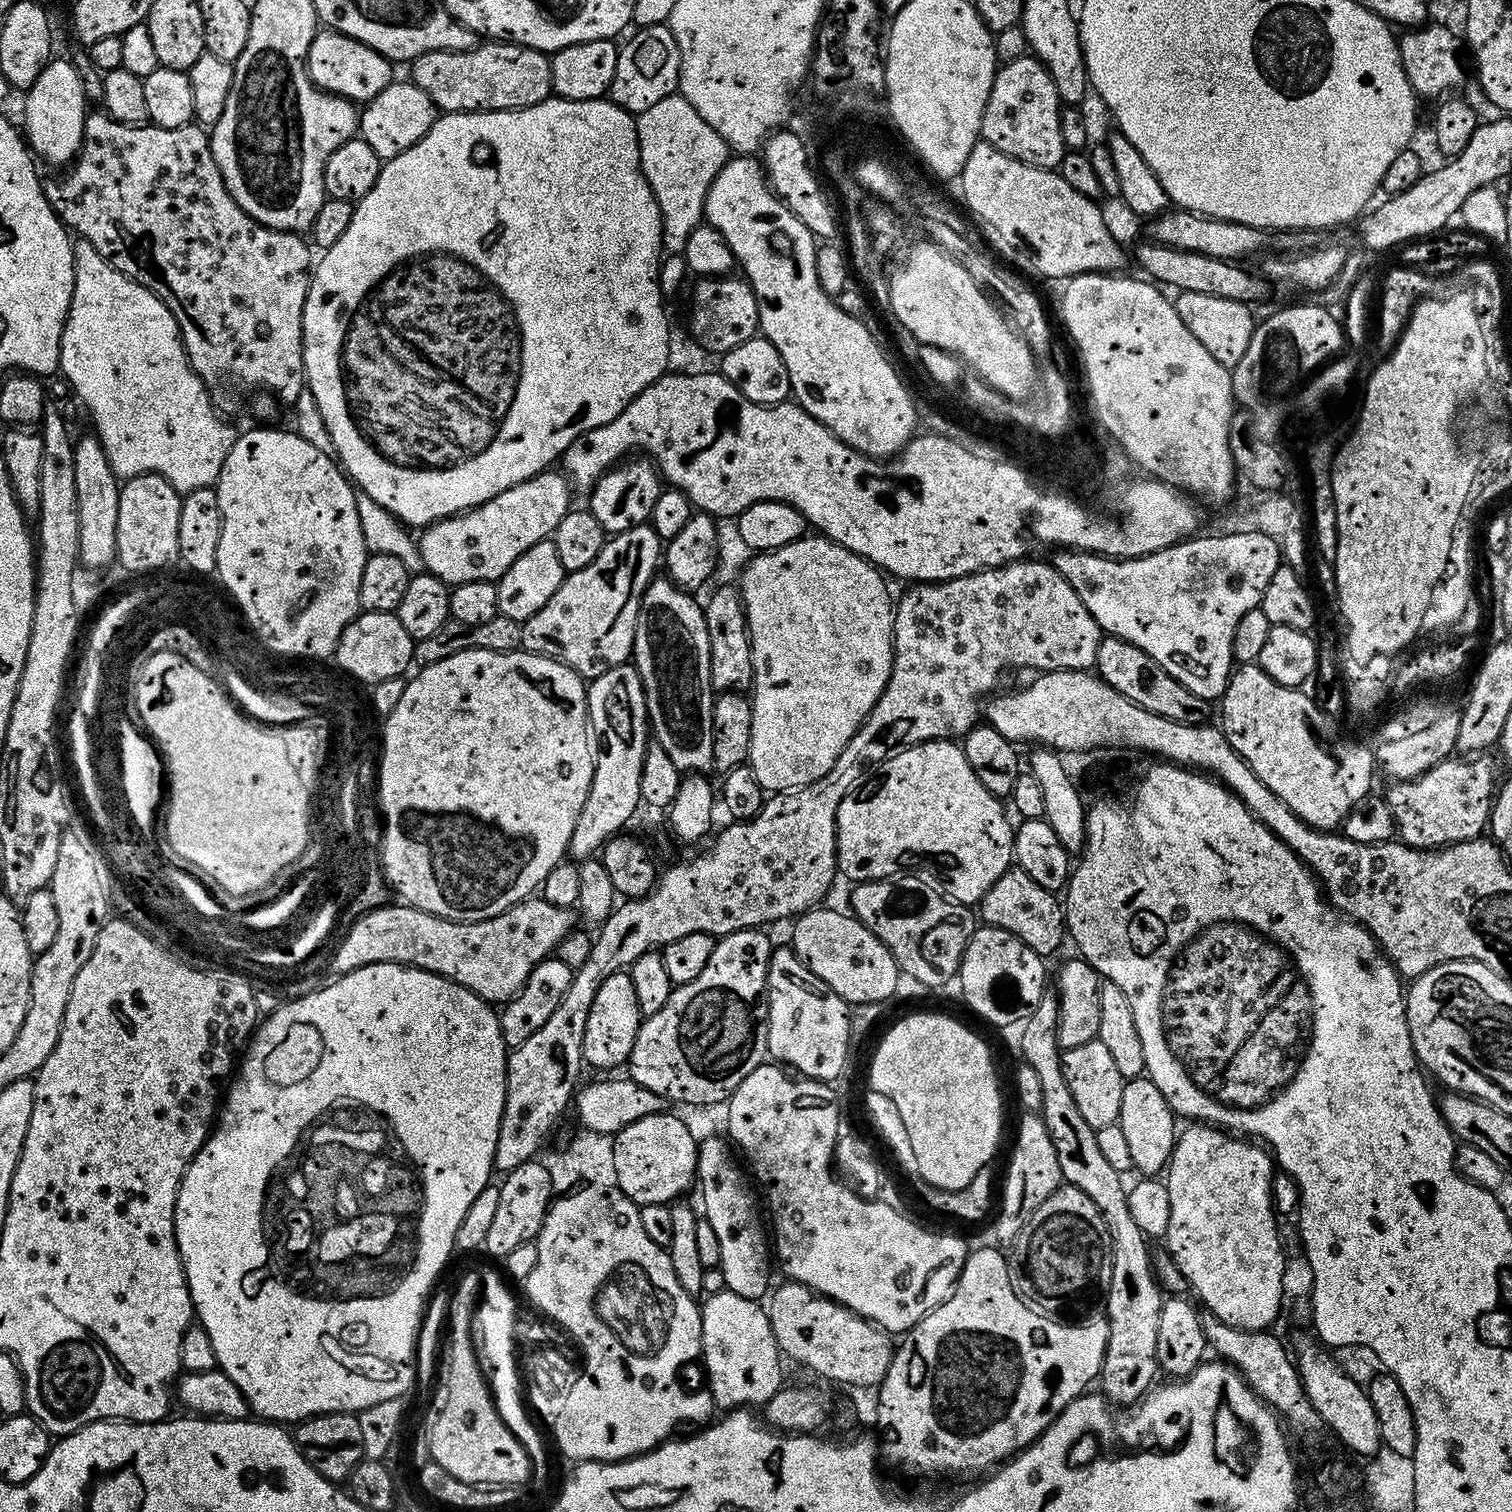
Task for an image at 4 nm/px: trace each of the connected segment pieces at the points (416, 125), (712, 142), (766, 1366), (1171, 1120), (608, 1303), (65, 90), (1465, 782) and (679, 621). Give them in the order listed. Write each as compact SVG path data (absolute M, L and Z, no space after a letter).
M397 79L386 86L386 90L367 101L360 112L359 139L365 140L382 162L410 150L410 146L417 144L429 132L438 115L436 103L426 94L426 90L404 80Z
M679 94L662 98L650 109L637 115L635 121L640 169L662 214L660 242L663 251L668 254L683 253L686 238L690 238L690 230L697 228L704 220L704 203L712 179L730 159L728 143Z
M722 1291L713 1296L708 1296L702 1304L702 1311L700 1317L702 1318L702 1334L704 1335L702 1341L702 1361L708 1367L708 1388L707 1391L712 1397L713 1405L724 1407L724 1410L740 1410L745 1406L752 1406L748 1404L756 1404L762 1406L770 1398L774 1398L774 1394L782 1387L782 1380L780 1380L780 1360L782 1361L782 1353L776 1346L776 1339L774 1338L774 1330L772 1329L771 1322L768 1321L768 1313L761 1305L755 1300L750 1298L742 1298L742 1294L734 1294L730 1291Z
M1147 1075L1138 1076L1125 1083L1118 1123L1130 1150L1133 1169L1137 1173L1140 1171L1140 1174L1163 1173L1172 1156L1172 1147L1176 1145L1178 1120L1166 1098L1162 1098L1162 1090L1158 1090L1158 1086L1154 1086L1154 1082L1148 1079Z
M618 1260L602 1278L600 1290L594 1288L590 1308L598 1322L610 1332L616 1344L628 1352L628 1358L654 1358L666 1342L670 1342L670 1334L674 1330L674 1296L668 1290L652 1288L654 1282L648 1278L648 1264L636 1260Z
M53 58L38 74L32 88L27 89L24 100L24 124L22 135L31 151L41 161L48 164L71 165L80 144L84 140L84 117L86 101L83 96L82 82L78 78L78 70L71 59Z
M1484 754L1477 755L1475 758L1449 758L1443 760L1441 764L1436 764L1428 772L1424 772L1416 780L1402 780L1391 785L1392 789L1386 793L1386 799L1388 801L1388 808L1392 811L1392 820L1396 824L1396 830L1399 839L1405 844L1409 844L1412 848L1423 848L1425 850L1435 850L1443 848L1449 844L1457 844L1463 840L1474 840L1481 835L1480 832L1489 827L1490 817L1492 815L1492 801L1494 799L1494 793L1498 788L1498 779L1496 780L1496 768L1488 761L1489 757Z
M654 578L648 583L646 590L642 594L642 602L638 610L638 622L634 630L634 642L632 643L630 660L631 663L636 665L638 674L642 678L642 686L646 694L646 706L648 707L648 723L655 743L660 744L662 750L666 752L670 761L674 762L674 766L677 767L677 770L681 774L708 774L713 771L712 759L714 758L714 742L712 741L712 701L714 699L714 693L712 683L710 682L710 638L706 634L706 618L704 617L701 601L696 601L692 596L695 595L691 591L680 588L667 578Z

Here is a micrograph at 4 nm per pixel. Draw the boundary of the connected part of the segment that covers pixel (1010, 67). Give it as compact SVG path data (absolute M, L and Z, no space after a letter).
M1032 54L1019 56L1014 58L1014 62L997 67L996 77L990 86L990 98L986 98L986 110L982 110L980 140L1018 162L1026 162L1035 168L1059 169L1066 151L1060 122L1061 109L1058 90L1046 66Z

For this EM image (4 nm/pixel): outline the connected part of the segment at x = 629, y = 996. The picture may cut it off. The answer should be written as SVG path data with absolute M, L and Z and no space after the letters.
M627 971L615 972L598 986L598 994L594 994L594 1003L590 1006L590 1018L586 1018L586 1034L584 1035L584 1064L593 1064L596 1068L616 1068L627 1065L628 1055L634 1046L634 1038L638 1034L641 1022L638 997L634 994L634 982Z

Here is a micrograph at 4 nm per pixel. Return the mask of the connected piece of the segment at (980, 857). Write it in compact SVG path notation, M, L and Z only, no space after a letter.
M951 739L927 740L893 752L879 764L876 774L872 781L869 779L842 798L838 806L836 862L839 871L843 875L845 872L852 882L886 880L897 875L896 867L903 856L950 856L954 862L948 872L948 881L942 884L943 891L957 904L979 905L986 890L990 890L990 886L994 886L1013 863L1014 824L1008 821L1000 805L1003 804L1001 797L990 794L990 790L978 782L978 774L970 770L963 747Z

